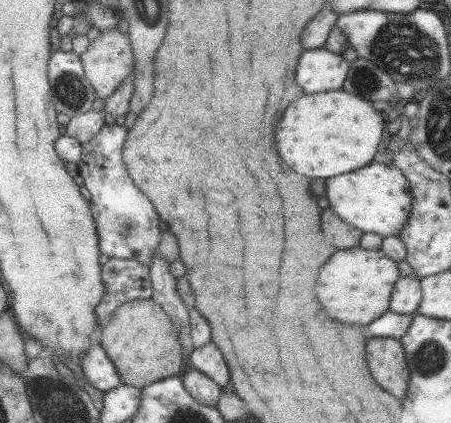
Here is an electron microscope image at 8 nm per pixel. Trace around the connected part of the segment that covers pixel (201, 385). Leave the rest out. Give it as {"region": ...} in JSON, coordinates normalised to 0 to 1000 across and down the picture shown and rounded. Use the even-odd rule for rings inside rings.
{"region":[[[435,870],[410,872],[404,901],[412,924],[448,957],[481,962],[494,917],[483,910],[468,891],[452,887]]]}

